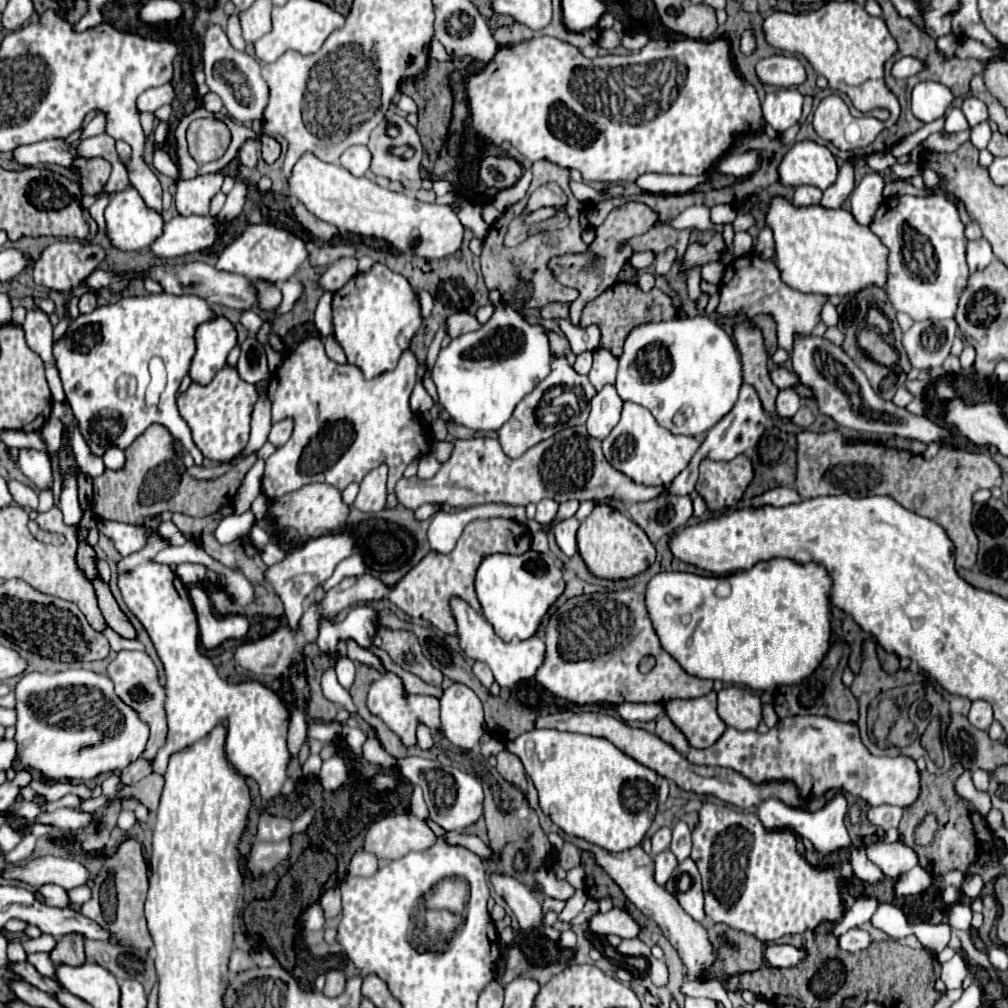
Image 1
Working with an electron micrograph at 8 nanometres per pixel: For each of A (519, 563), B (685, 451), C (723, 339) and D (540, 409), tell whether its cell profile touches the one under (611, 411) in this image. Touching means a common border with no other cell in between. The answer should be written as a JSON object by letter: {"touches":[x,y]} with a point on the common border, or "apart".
{"A":"apart","B":{"touches":[616,423]},"C":{"touches":[618,395]},"D":{"touches":[590,407]}}

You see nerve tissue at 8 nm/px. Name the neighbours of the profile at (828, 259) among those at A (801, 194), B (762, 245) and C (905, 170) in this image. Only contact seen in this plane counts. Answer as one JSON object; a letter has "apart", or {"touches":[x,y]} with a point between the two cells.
{"A":{"touches":[802,207]},"B":{"touches":[773,239]},"C":"apart"}

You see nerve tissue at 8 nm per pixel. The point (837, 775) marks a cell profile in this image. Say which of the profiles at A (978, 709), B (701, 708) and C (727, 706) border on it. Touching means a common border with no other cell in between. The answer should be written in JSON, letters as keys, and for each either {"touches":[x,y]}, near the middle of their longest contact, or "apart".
{"A":"apart","B":{"touches":[710,745]},"C":{"touches":[740,729]}}

